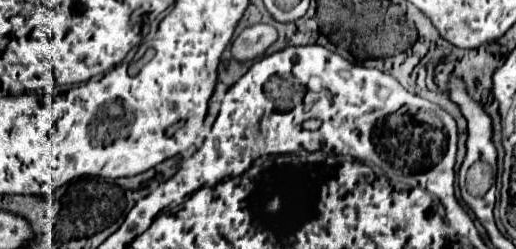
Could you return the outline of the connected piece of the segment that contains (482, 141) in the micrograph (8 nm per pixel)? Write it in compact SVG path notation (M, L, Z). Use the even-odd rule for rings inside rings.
M450 79L450 99L462 107L462 113L468 121L468 141L466 141L466 159L462 163L462 173L476 161L486 161L496 165L496 147L492 145L492 123L486 109L472 101L460 79Z

